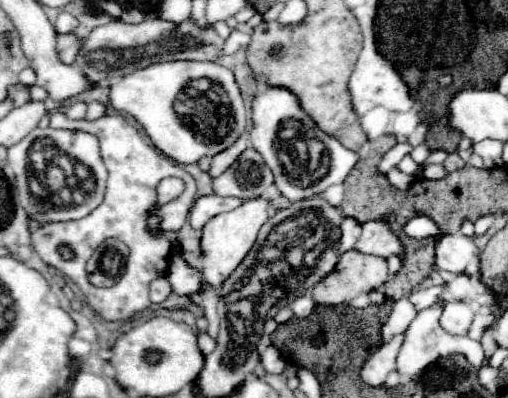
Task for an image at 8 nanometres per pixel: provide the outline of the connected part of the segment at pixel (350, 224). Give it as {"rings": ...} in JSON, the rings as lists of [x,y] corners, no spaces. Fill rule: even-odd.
{"rings":[[[344,220],[342,222],[340,225],[340,230],[342,231],[342,249],[340,249],[340,253],[352,249],[352,245],[360,237],[360,229],[362,229],[362,225],[356,220]]]}

